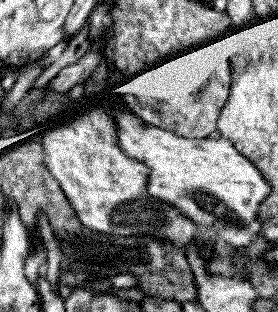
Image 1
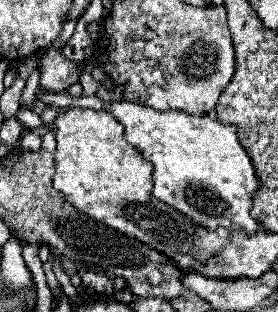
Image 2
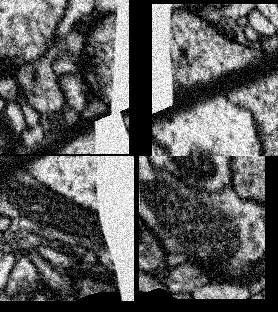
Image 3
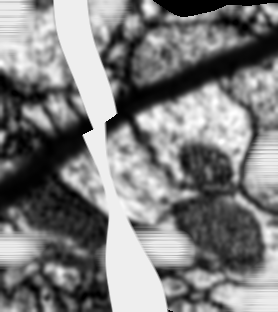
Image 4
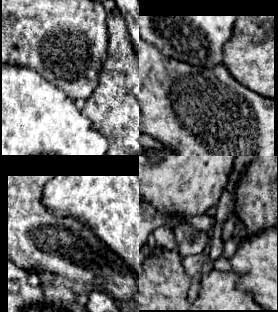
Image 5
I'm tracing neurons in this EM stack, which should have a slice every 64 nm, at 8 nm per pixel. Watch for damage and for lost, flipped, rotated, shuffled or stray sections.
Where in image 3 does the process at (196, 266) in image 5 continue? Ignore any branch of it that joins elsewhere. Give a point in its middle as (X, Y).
(31, 139)

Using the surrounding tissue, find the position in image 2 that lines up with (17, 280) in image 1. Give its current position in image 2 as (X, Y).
(19, 259)

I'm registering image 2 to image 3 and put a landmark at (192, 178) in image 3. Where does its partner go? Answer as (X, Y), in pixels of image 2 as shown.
(199, 209)

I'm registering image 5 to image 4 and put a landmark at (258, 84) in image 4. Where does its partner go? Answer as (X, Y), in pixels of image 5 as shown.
(110, 106)

